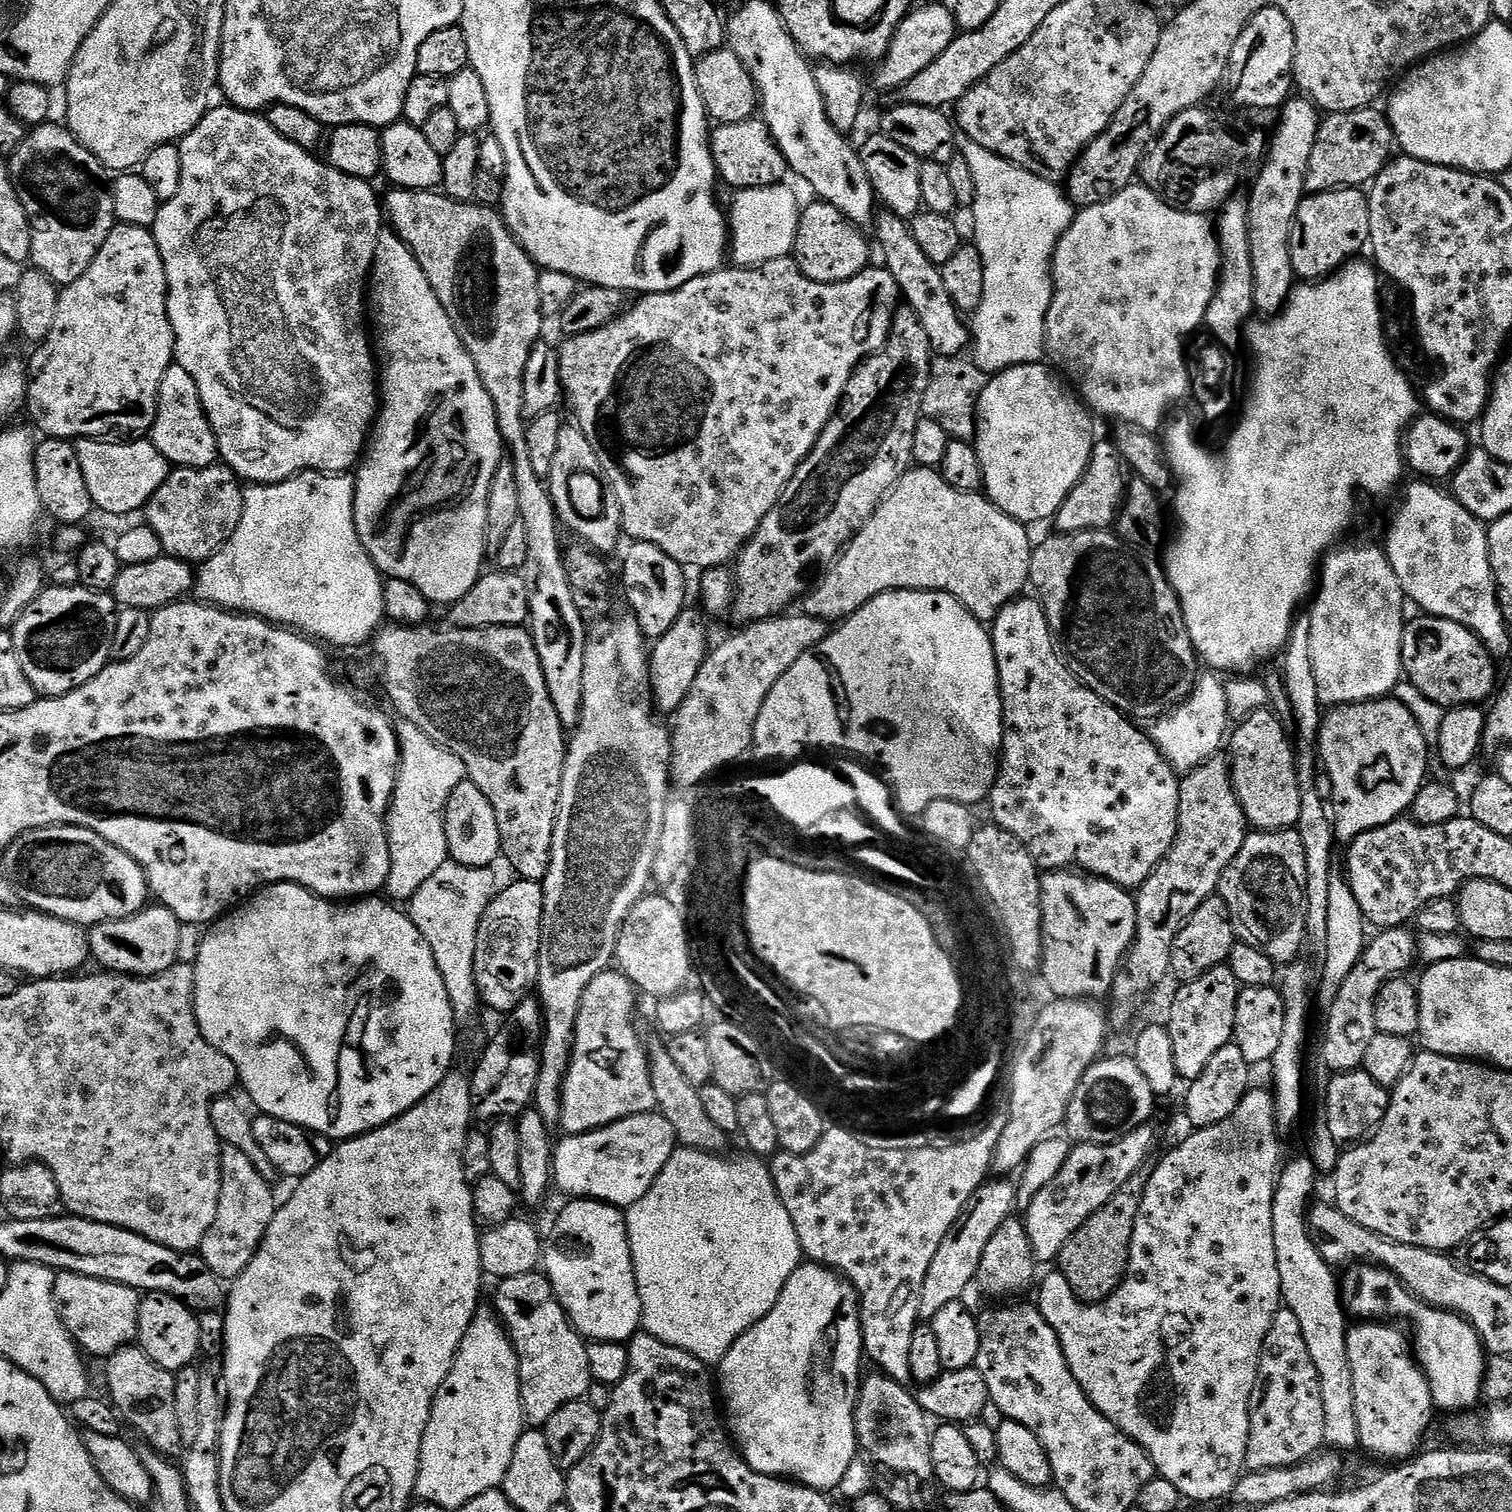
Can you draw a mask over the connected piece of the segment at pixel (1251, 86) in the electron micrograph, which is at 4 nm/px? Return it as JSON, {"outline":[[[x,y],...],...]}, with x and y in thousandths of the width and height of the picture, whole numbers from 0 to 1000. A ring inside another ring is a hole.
{"outline":[[[845,5],[832,7],[832,9],[829,9],[829,12],[827,12],[827,15],[821,20],[815,37],[812,40],[811,56],[812,58],[815,58],[815,65],[823,71],[846,72],[853,65],[852,60],[855,60],[856,58],[854,46],[856,38],[857,26],[856,25],[856,17],[853,17],[853,12],[851,12],[851,9],[848,9],[848,7]]]}

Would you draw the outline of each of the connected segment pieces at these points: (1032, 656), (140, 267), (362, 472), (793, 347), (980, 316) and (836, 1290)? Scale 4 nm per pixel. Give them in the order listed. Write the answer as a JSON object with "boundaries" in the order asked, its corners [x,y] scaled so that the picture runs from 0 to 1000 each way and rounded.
{"boundaries":[[[[687,396],[669,397],[665,402],[661,403],[658,410],[655,411],[656,427],[659,442],[661,449],[661,461],[664,465],[664,493],[661,501],[661,510],[659,514],[659,519],[656,521],[655,530],[657,532],[657,543],[658,547],[665,548],[671,554],[673,554],[681,562],[686,572],[690,575],[714,575],[717,578],[733,582],[744,589],[753,588],[754,585],[761,581],[761,578],[769,570],[769,567],[774,562],[779,549],[779,530],[780,530],[781,514],[777,508],[773,505],[756,481],[752,480],[734,464],[731,464],[724,456],[718,454],[705,438],[704,435],[700,431],[700,426],[696,424],[697,417],[693,413],[693,407]]],[[[77,147],[77,150],[73,152],[70,160],[67,160],[67,165],[65,165],[65,168],[62,171],[62,173],[60,173],[57,181],[54,181],[54,184],[44,188],[39,194],[35,218],[23,231],[24,233],[22,234],[21,238],[18,239],[19,249],[17,272],[18,274],[21,274],[22,279],[29,285],[30,289],[50,292],[51,291],[69,291],[69,290],[93,290],[100,286],[104,269],[104,255],[107,255],[107,247],[110,247],[110,245],[114,241],[116,232],[115,218],[112,216],[111,210],[110,179],[107,173],[107,168],[104,165],[104,160],[101,156],[100,151]]],[[[257,152],[251,154],[245,181],[245,214],[247,218],[247,230],[250,233],[251,240],[253,241],[253,269],[247,278],[247,282],[245,284],[245,290],[239,300],[239,304],[234,312],[235,319],[234,345],[237,351],[237,356],[255,382],[268,384],[276,388],[276,390],[279,390],[279,393],[286,400],[298,401],[317,384],[321,376],[320,368],[321,368],[323,361],[321,343],[323,342],[324,319],[335,302],[333,291],[329,284],[327,266],[324,266],[324,261],[321,261],[321,255],[319,255],[319,250],[316,247],[316,245],[313,242],[308,229],[304,225],[302,217],[298,213],[292,200],[290,200],[290,194],[287,194],[276,171],[274,171],[274,168],[269,163],[269,160],[266,160],[264,156]]],[[[523,169],[517,171],[512,171],[509,173],[503,175],[501,177],[487,177],[486,176],[479,176],[475,178],[474,180],[470,180],[466,183],[459,184],[456,187],[454,187],[450,190],[446,190],[442,193],[430,193],[423,196],[421,201],[416,200],[413,206],[410,207],[407,211],[403,212],[401,216],[398,216],[396,218],[393,218],[390,221],[385,221],[384,222],[379,222],[374,224],[373,228],[370,228],[369,235],[370,237],[370,256],[372,261],[376,265],[376,270],[378,272],[378,277],[382,283],[385,284],[385,287],[388,287],[388,290],[390,292],[390,295],[393,295],[393,300],[396,303],[396,306],[399,309],[400,312],[404,315],[404,321],[407,325],[407,329],[410,333],[410,339],[413,343],[412,351],[418,354],[419,358],[429,360],[430,361],[435,361],[435,364],[438,364],[440,366],[443,366],[443,369],[446,369],[446,372],[448,372],[453,376],[465,377],[466,376],[478,376],[483,374],[487,368],[489,367],[489,363],[499,353],[501,351],[501,348],[504,345],[504,343],[507,343],[507,340],[509,340],[509,337],[512,337],[512,335],[515,332],[515,329],[517,327],[517,324],[520,324],[520,321],[522,319],[522,316],[525,316],[525,313],[528,311],[528,308],[536,300],[536,298],[541,292],[541,290],[544,287],[544,284],[548,281],[548,278],[550,273],[553,272],[554,267],[556,267],[556,262],[558,261],[560,255],[562,253],[562,250],[565,247],[566,243],[568,242],[569,238],[572,237],[575,233],[582,232],[587,226],[587,222],[590,218],[590,212],[593,210],[593,207],[597,201],[595,195],[595,190],[594,187],[591,187],[591,184],[587,181],[587,178],[584,176],[575,176],[571,177],[565,184],[560,184],[560,187],[538,187],[536,184],[533,184],[533,181],[530,181],[530,179],[526,175],[526,171]]],[[[640,91],[636,92],[634,95],[634,103],[639,104],[644,118],[644,132],[642,137],[643,153],[646,155],[644,161],[647,168],[649,168],[649,179],[652,181],[652,184],[649,187],[649,200],[646,203],[646,206],[642,212],[642,237],[652,247],[664,246],[667,243],[676,242],[677,241],[687,241],[692,235],[690,222],[692,221],[692,208],[694,205],[694,200],[696,199],[696,169],[698,167],[698,161],[702,157],[702,155],[705,155],[705,152],[708,149],[710,144],[712,144],[712,138],[709,133],[706,132],[704,125],[701,122],[687,118],[687,115],[681,115],[681,112],[676,112],[676,110],[673,110],[671,107],[668,107],[655,99],[652,99],[652,97],[647,97],[647,94]]],[[[530,835],[529,838],[525,840],[525,843],[522,843],[515,861],[512,861],[512,866],[509,866],[509,869],[507,869],[507,872],[502,873],[495,881],[491,882],[488,885],[488,888],[485,888],[485,890],[483,890],[483,893],[475,903],[475,907],[476,907],[476,910],[475,907],[475,921],[478,924],[478,934],[480,937],[480,944],[493,967],[499,974],[514,978],[521,978],[522,979],[532,981],[534,984],[555,985],[558,976],[567,963],[566,962],[566,960],[567,961],[566,925],[569,923],[570,915],[569,899],[571,899],[571,886],[569,880],[569,859],[566,856],[565,852],[555,841],[546,839],[544,836]]]]}

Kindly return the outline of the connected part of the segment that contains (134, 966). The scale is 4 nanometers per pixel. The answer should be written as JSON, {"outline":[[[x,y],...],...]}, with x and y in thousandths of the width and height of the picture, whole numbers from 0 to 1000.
{"outline":[[[97,599],[94,603],[91,604],[89,604],[88,606],[84,606],[80,608],[71,608],[67,611],[60,612],[60,613],[58,614],[57,618],[58,620],[58,628],[60,634],[62,636],[64,635],[64,636],[67,638],[65,640],[68,641],[68,642],[77,643],[81,646],[104,646],[107,642],[112,642],[112,639],[115,639],[118,637],[118,615],[120,612],[119,608],[116,606],[112,601],[108,599],[103,599],[103,601],[101,600],[101,599]]]}

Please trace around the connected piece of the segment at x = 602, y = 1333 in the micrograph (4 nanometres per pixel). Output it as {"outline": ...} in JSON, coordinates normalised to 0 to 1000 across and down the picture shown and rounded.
{"outline":[[[378,792],[368,804],[365,810],[365,818],[362,818],[358,825],[358,841],[365,849],[369,861],[379,878],[387,887],[406,888],[413,889],[425,878],[425,858],[422,856],[422,848],[419,843],[419,835],[417,829],[415,806],[411,800],[397,794]]]}

